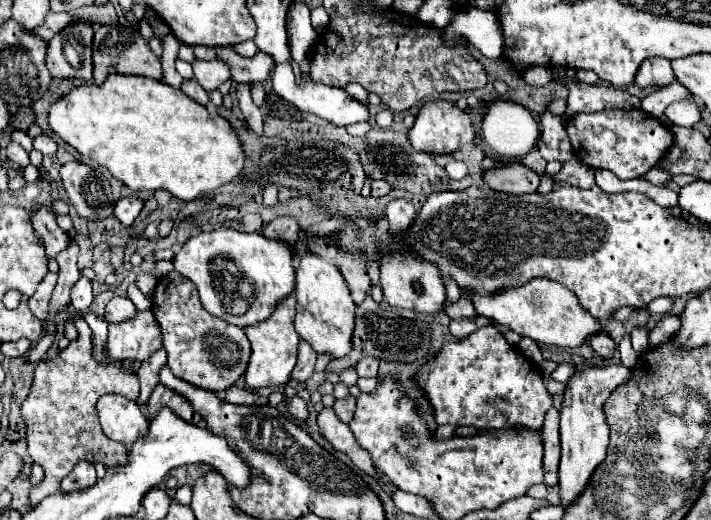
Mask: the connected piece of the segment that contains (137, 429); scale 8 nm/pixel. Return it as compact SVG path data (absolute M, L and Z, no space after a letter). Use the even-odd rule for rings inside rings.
M104 394L98 400L98 416L104 434L126 446L148 432L148 420L138 404L122 394Z

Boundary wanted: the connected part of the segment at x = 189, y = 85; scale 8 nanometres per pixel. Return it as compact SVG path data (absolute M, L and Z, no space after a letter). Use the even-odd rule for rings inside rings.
M184 80L182 86L180 86L180 90L182 90L186 96L194 98L198 104L206 104L206 102L208 102L208 92L206 92L196 80Z

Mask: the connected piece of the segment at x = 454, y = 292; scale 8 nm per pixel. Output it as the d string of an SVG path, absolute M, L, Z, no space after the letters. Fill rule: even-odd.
M443 276L442 279L446 288L447 299L452 302L457 301L461 296L461 291L456 282L452 278L446 276Z

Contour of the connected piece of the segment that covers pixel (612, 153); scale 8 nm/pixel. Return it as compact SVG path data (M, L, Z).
M602 110L576 114L566 124L566 130L574 154L580 158L580 162L588 164L590 168L610 170L622 180L644 176L674 144L674 136L670 134L670 130L644 110Z

